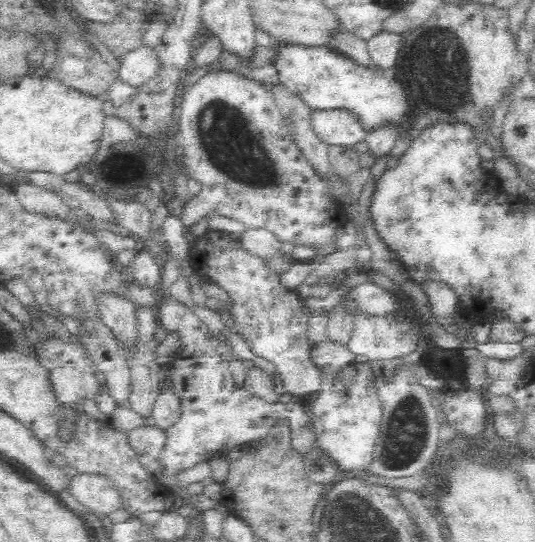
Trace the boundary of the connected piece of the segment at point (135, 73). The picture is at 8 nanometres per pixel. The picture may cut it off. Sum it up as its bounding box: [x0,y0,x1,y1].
[115,45,158,88]

